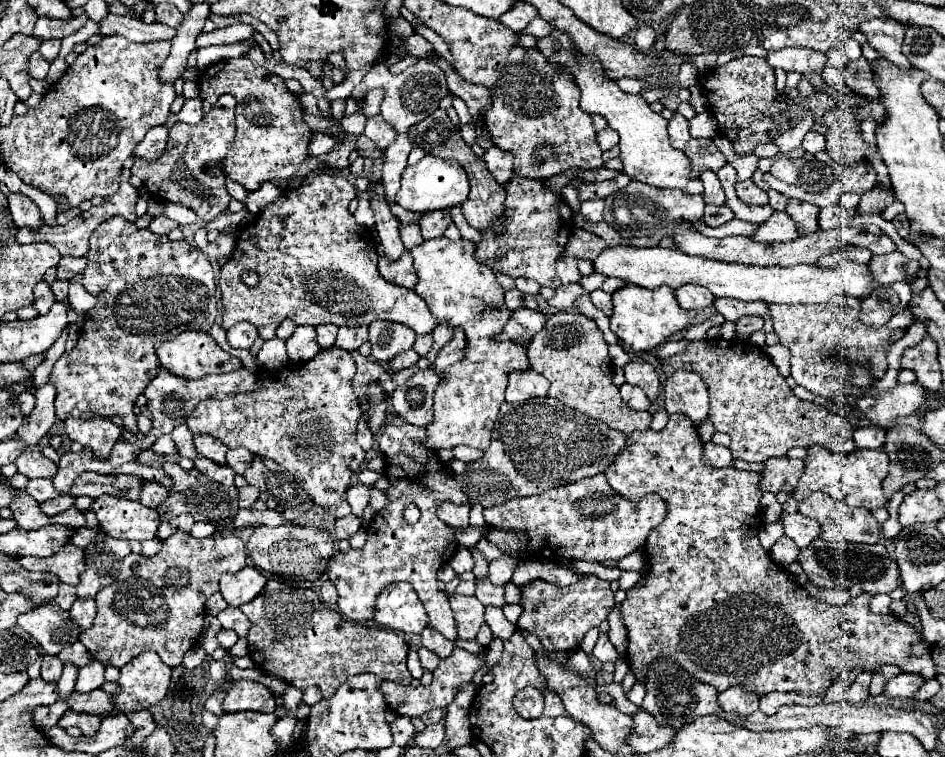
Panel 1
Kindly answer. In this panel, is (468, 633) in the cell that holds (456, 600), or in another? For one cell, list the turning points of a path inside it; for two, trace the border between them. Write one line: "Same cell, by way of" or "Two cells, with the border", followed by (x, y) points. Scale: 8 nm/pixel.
Same cell, by way of (477, 617)

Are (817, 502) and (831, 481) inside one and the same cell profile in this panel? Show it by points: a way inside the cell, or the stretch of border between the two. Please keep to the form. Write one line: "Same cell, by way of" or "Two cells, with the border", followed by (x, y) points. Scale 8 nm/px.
Two cells, with the border (798, 502), (801, 502), (811, 493), (822, 491), (824, 494), (831, 495), (833, 499), (845, 502), (851, 507), (866, 507), (869, 511), (875, 512)

